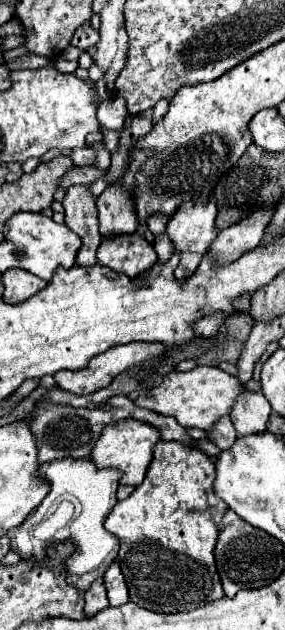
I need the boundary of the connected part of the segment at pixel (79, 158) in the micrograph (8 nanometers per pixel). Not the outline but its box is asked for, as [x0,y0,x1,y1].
[71,146,95,166]

